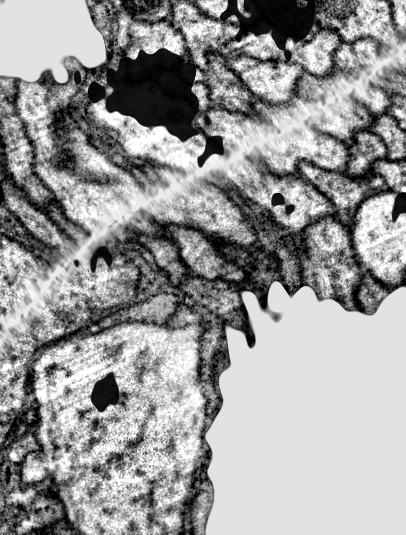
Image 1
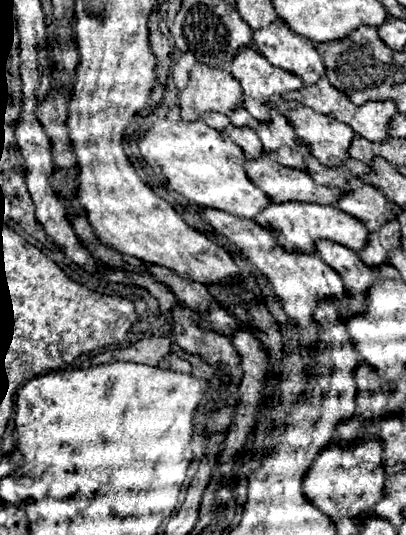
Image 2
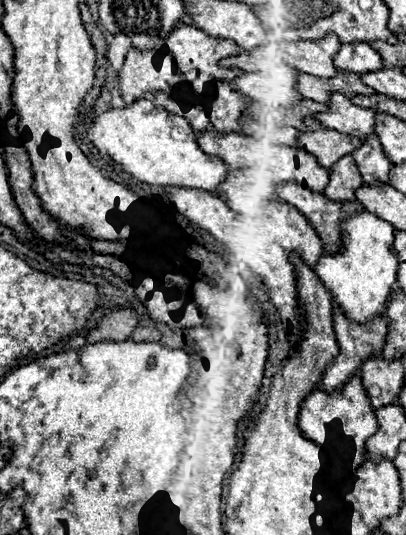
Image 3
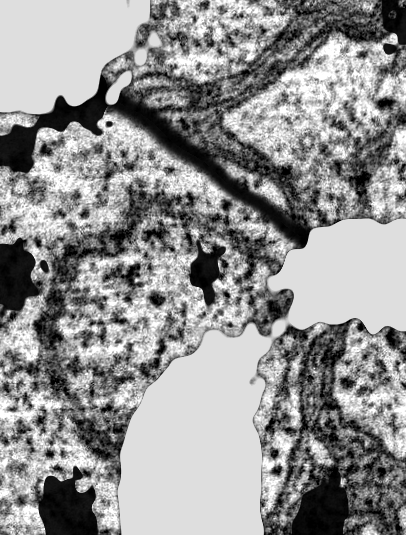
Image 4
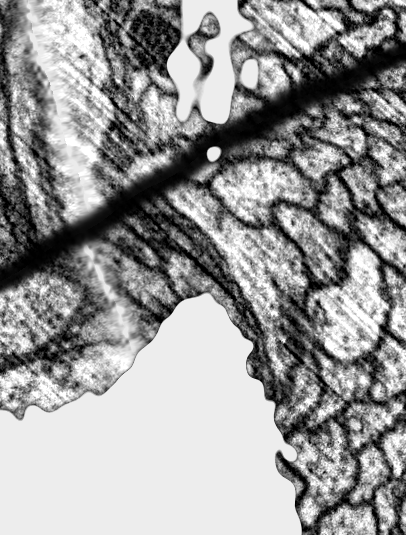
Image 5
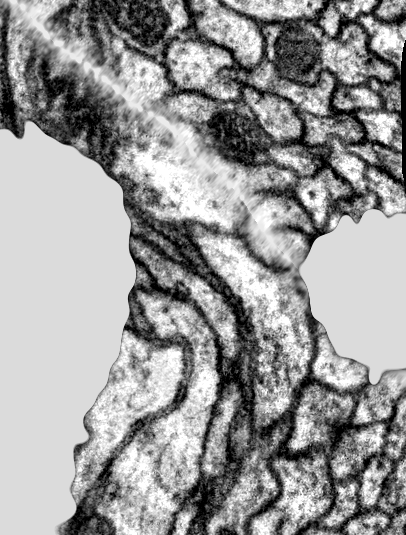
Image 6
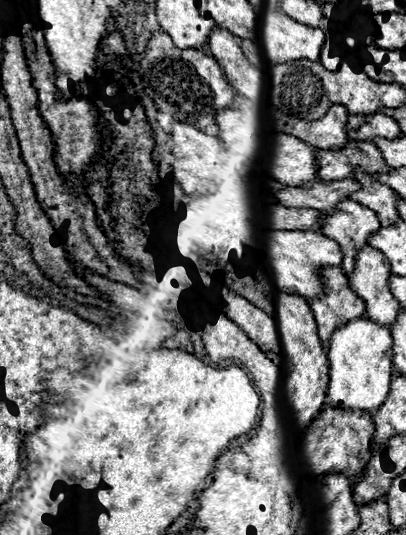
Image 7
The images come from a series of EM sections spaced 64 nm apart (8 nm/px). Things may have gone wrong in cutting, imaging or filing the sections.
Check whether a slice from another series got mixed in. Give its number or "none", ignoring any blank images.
4

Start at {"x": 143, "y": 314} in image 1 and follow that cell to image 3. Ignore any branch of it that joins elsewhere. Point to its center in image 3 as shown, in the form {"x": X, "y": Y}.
{"x": 117, "y": 325}

